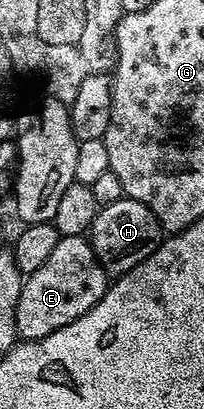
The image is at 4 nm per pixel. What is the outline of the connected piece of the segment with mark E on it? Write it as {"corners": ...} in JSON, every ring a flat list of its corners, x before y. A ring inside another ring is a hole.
{"corners":[[87,236,61,237,58,247,50,251,46,263,23,278,16,308,17,338,20,341,37,341,58,331,58,327,66,327,66,323,74,323,74,319,86,315,86,311,102,299,109,284,109,274,100,266]]}

